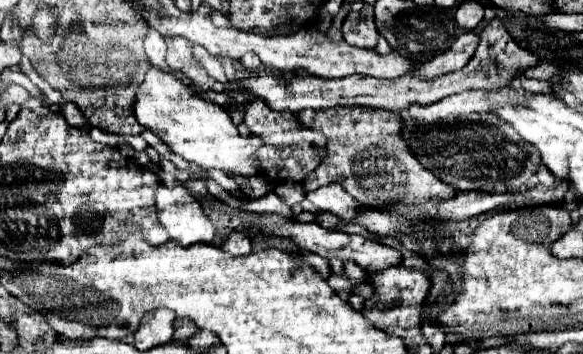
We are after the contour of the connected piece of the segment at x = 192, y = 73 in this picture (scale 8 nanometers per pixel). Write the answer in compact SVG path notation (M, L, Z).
M171 37L169 45L167 45L167 65L171 69L181 71L191 85L195 85L197 91L215 91L215 92L235 92L239 90L239 85L235 81L221 83L215 79L211 79L207 71L195 61L193 53L191 53L193 43L183 39L183 37Z

